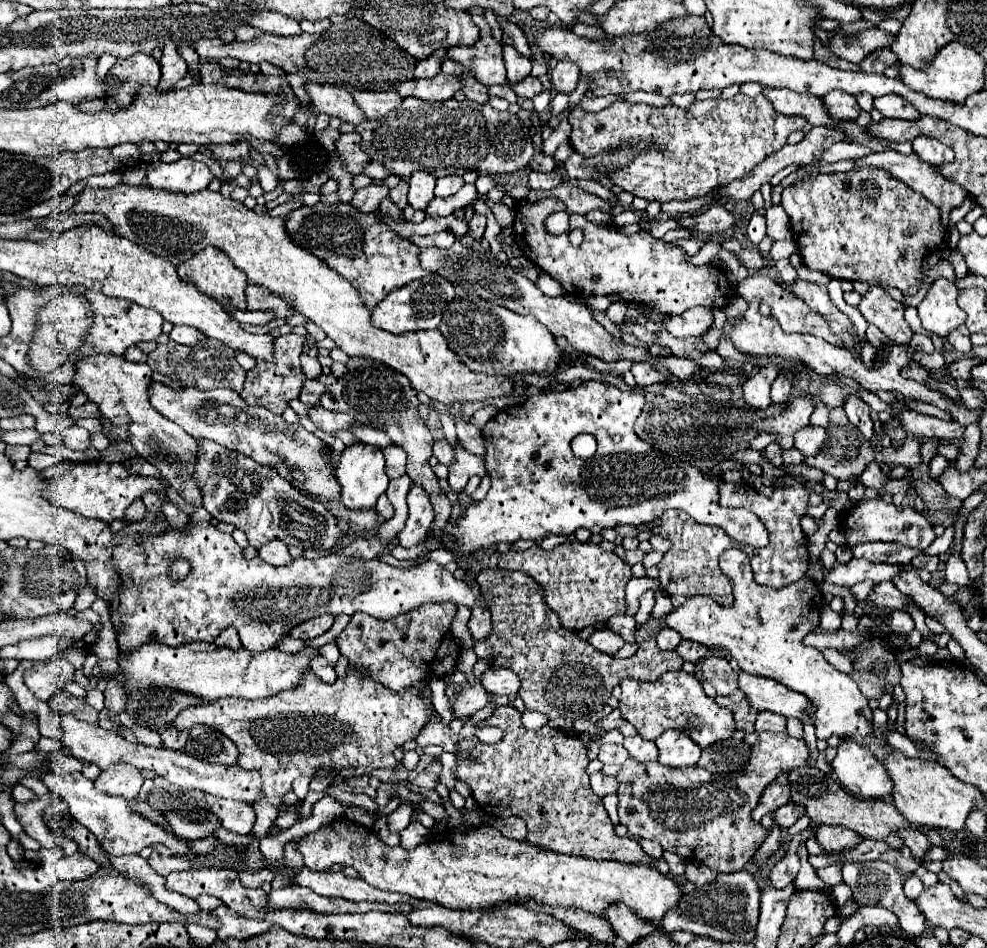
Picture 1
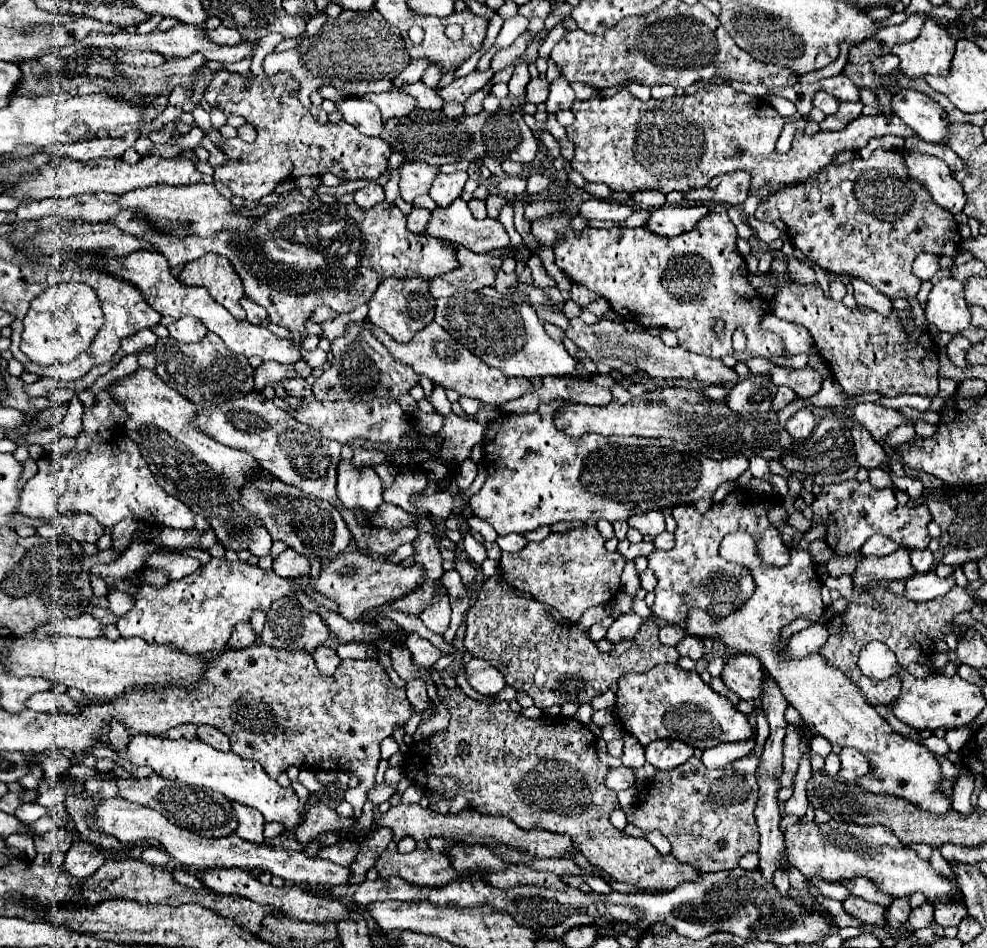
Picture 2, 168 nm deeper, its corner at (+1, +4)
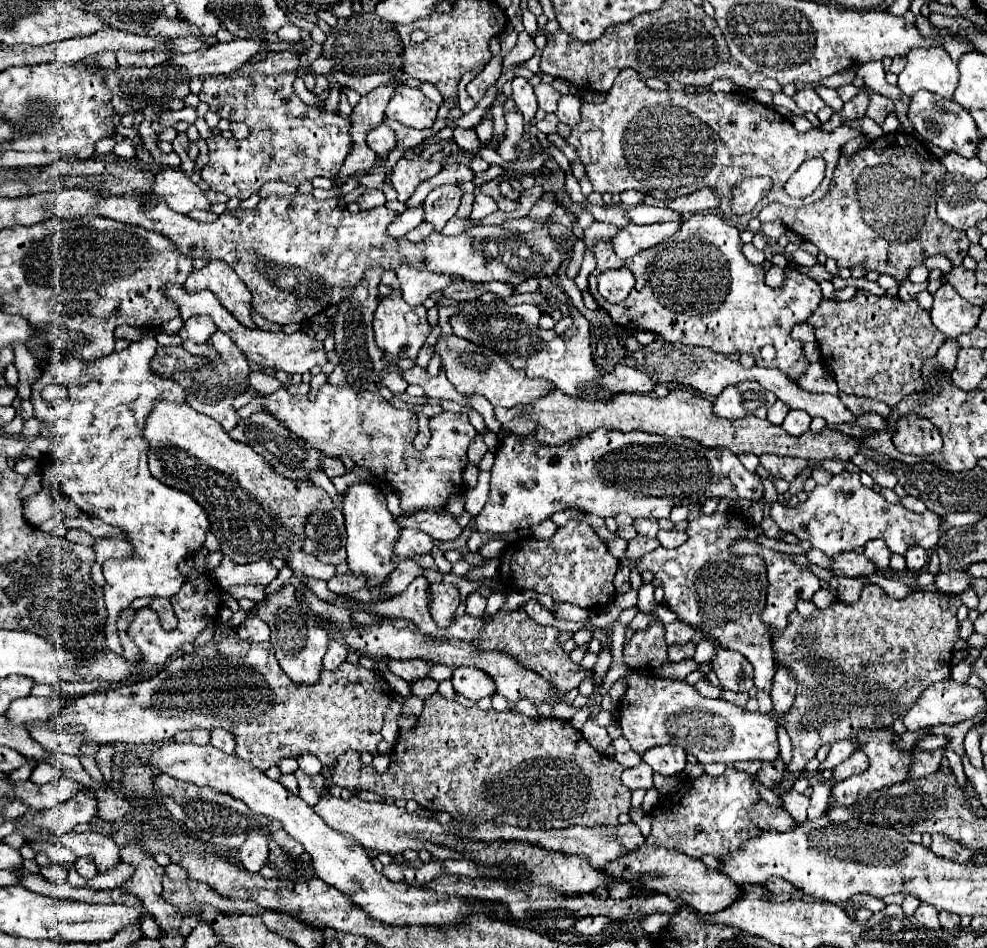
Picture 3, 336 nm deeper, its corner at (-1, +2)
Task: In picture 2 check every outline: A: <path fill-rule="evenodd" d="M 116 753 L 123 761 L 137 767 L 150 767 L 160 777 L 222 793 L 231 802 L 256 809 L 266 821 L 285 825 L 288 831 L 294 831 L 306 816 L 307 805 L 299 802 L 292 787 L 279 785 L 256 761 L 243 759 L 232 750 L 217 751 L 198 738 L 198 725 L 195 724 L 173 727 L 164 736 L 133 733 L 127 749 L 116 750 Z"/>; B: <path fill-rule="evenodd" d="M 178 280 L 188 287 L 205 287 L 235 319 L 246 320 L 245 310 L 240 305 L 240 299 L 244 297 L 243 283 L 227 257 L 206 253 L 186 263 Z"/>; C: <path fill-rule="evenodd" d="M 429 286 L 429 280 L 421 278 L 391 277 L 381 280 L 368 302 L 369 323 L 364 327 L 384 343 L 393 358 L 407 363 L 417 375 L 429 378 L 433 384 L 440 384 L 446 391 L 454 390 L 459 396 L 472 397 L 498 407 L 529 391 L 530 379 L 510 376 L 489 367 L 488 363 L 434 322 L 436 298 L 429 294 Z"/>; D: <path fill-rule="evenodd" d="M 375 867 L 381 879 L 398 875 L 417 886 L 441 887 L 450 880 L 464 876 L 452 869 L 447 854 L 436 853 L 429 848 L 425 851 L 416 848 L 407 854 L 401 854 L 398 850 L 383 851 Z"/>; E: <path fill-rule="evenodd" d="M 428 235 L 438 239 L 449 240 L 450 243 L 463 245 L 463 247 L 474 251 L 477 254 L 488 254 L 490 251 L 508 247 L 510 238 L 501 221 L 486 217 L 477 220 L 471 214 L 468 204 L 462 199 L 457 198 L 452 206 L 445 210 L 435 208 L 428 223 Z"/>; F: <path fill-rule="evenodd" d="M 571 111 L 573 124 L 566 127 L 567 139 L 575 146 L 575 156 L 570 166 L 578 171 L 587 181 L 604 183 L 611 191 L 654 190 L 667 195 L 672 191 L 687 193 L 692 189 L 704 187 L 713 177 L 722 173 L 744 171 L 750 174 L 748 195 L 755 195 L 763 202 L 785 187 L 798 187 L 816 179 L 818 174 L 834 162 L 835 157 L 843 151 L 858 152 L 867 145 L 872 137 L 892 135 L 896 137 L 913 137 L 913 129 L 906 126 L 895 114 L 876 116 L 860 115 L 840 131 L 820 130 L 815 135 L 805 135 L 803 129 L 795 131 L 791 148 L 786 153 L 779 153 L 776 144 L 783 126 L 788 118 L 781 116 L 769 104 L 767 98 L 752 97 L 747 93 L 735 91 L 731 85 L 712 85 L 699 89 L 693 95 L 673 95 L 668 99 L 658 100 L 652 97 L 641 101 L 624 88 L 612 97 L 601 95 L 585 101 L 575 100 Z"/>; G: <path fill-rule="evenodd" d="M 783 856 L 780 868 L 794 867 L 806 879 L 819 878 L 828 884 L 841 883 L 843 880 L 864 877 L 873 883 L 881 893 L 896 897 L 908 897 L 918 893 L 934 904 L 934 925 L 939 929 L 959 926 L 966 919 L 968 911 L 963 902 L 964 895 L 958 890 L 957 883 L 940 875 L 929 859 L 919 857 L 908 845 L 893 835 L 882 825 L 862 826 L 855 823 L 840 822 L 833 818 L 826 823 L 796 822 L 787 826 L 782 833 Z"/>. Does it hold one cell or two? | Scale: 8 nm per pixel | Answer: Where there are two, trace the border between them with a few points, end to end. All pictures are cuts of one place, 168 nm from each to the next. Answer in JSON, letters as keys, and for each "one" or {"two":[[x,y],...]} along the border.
{"A":{"two":[[165,734],[168,738],[173,739],[198,738]]},"B":"one","C":{"two":[[433,322],[424,326],[406,343],[396,342],[383,330],[369,323]]},"D":"one","E":"one","F":"one","G":{"two":[[962,901],[937,901],[934,904]]}}

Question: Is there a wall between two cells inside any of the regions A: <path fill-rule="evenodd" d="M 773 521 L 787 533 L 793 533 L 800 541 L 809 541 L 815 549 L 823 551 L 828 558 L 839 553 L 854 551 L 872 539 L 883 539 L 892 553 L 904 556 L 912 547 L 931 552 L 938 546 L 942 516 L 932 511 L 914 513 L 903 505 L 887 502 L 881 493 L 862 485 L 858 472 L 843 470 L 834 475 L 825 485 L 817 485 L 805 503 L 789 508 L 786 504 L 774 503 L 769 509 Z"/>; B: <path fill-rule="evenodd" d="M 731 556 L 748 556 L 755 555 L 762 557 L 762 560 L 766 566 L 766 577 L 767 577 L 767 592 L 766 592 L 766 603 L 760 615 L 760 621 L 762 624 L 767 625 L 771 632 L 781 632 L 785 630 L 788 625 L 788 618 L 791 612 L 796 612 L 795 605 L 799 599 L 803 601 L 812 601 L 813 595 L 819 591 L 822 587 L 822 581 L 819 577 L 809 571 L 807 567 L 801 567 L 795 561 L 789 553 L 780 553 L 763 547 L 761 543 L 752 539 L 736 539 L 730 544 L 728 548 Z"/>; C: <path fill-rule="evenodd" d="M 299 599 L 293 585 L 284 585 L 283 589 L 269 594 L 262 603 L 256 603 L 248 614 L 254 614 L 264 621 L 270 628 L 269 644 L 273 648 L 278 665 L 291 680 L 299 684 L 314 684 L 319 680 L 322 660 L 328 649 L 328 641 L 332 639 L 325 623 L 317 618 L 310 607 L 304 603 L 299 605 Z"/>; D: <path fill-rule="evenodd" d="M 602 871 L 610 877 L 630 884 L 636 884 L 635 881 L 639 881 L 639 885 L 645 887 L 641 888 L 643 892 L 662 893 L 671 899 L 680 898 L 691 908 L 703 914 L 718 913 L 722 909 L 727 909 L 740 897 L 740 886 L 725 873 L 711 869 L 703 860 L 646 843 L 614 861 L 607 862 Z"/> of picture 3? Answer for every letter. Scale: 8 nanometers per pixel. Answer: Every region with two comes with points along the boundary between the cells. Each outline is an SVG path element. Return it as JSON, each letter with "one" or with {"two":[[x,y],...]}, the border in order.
{"A":"one","B":"one","C":"one","D":"one"}

